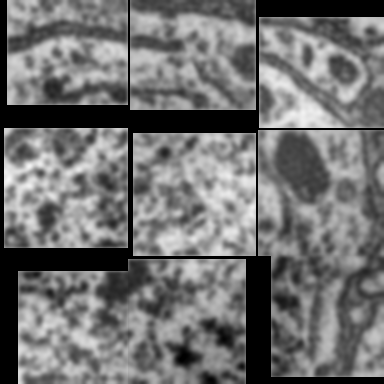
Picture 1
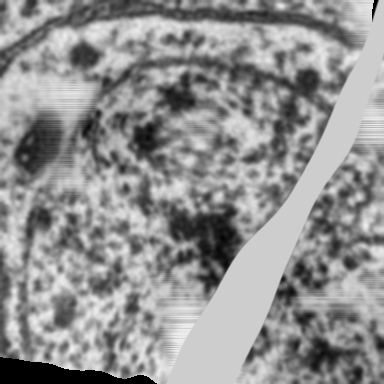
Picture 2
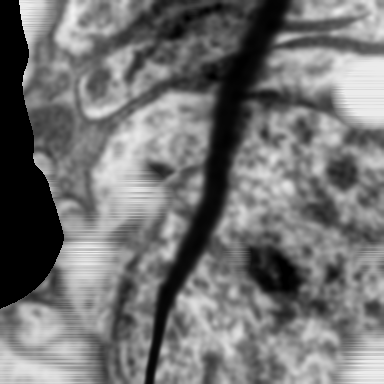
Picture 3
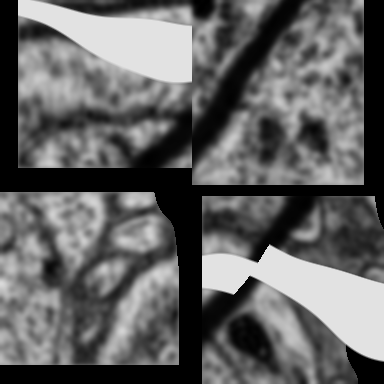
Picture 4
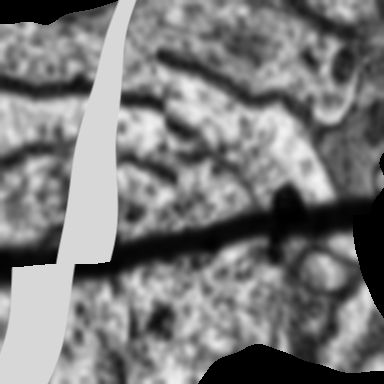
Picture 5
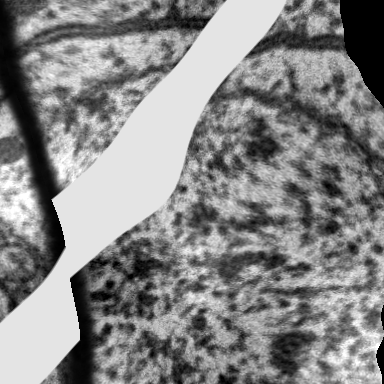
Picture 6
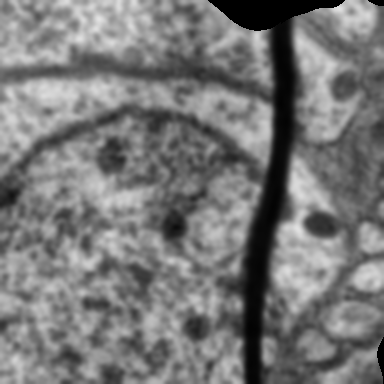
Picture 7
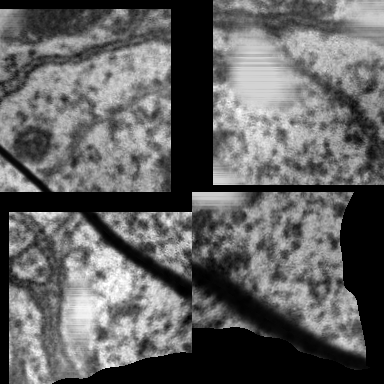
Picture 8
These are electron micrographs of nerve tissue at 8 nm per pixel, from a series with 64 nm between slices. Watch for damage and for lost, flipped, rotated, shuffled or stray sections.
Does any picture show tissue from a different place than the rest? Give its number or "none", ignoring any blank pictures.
none

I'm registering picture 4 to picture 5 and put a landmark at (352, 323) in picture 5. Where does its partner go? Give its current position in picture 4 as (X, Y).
(119, 326)

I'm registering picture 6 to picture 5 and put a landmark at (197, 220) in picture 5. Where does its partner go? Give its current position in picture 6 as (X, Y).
(85, 157)

